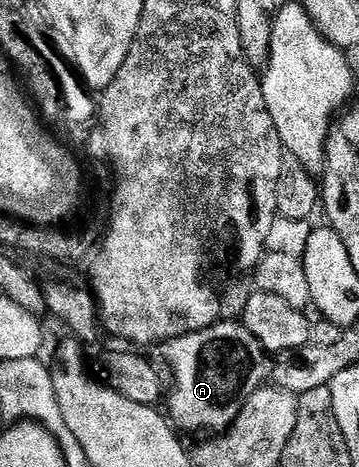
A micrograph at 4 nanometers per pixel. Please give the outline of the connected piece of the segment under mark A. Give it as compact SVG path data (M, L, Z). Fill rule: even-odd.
M205 326L203 330L192 330L184 334L179 334L175 338L171 338L168 342L161 347L162 354L166 357L166 362L170 365L170 370L174 373L174 383L169 383L168 394L170 390L170 414L168 418L171 423L179 431L182 430L210 430L206 432L222 432L225 431L231 423L236 420L238 413L244 408L244 404L248 399L261 390L263 382L226 382L226 378L232 378L232 376L226 376L226 370L216 370L216 356L220 362L226 364L228 360L228 348L230 348L230 338L226 340L220 340L218 346L216 346L216 338L210 338L210 332L208 332L208 326ZM206 333L206 340L202 342L202 346L198 344L198 338L204 336Z

